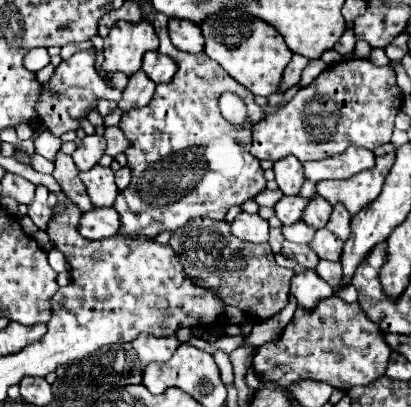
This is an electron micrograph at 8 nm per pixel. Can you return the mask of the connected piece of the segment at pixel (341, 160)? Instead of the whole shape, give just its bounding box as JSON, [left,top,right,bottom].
[305,148,375,182]

